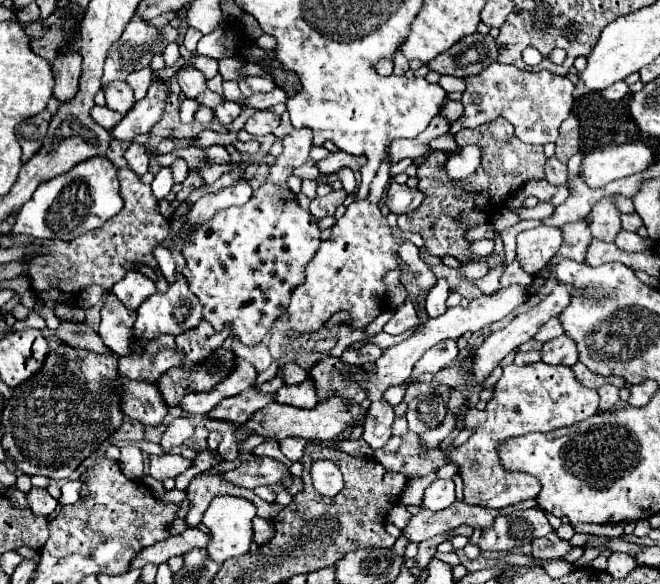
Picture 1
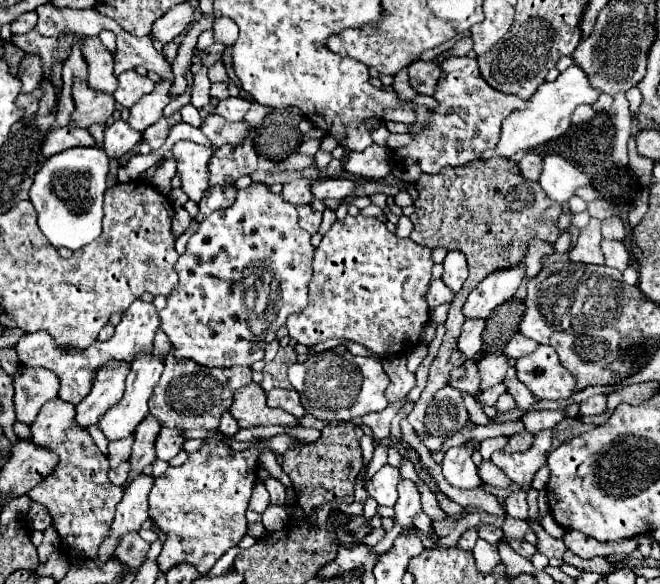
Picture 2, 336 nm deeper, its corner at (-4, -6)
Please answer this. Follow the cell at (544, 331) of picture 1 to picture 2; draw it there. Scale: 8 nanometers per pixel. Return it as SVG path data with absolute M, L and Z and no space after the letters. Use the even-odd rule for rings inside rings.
M513 334L513 338L507 342L507 346L503 348L503 354L507 358L521 358L529 352L533 352L539 344L527 336L521 336L521 334Z

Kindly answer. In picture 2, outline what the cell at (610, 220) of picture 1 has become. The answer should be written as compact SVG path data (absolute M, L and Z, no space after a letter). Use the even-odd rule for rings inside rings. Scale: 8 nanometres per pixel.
M603 240L601 242L601 250L605 254L605 266L611 266L611 268L617 268L619 272L623 272L631 260L627 248L623 242L617 242L617 240Z

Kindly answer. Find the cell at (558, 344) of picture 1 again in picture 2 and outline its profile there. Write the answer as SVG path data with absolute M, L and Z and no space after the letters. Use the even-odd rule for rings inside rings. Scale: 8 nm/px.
M539 346L535 352L519 358L515 372L535 400L563 400L571 398L575 390L575 378L561 366L551 346Z

